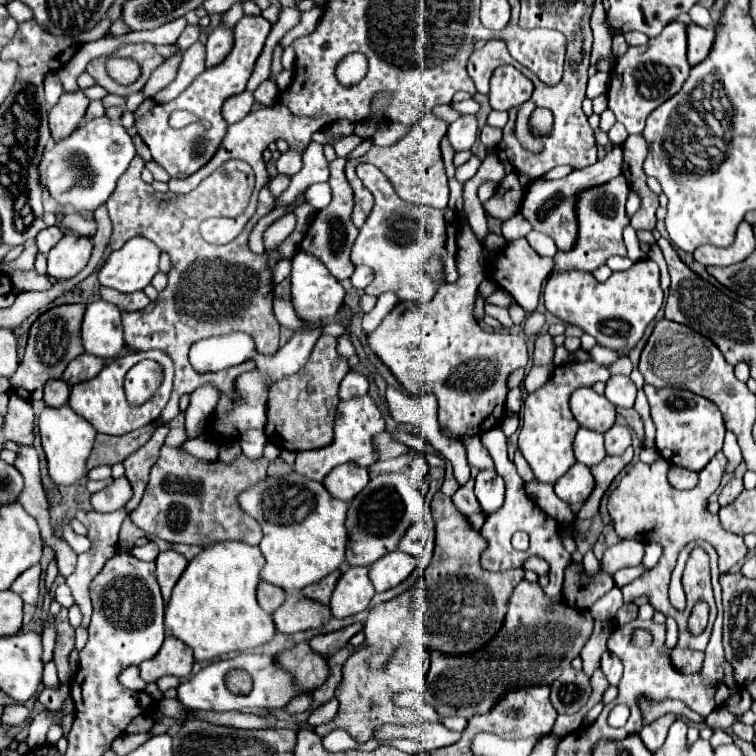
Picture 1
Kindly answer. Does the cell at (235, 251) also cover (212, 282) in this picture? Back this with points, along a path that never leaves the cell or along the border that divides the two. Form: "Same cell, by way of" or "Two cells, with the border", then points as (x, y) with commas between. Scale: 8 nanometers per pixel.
Same cell, by way of (219, 265)

